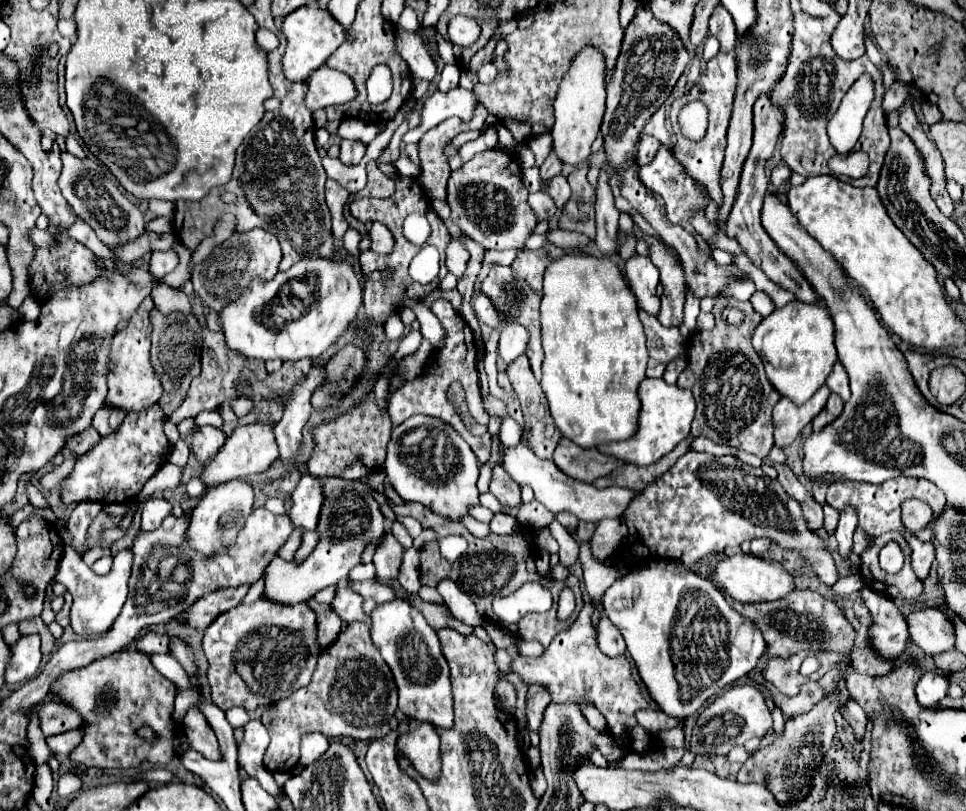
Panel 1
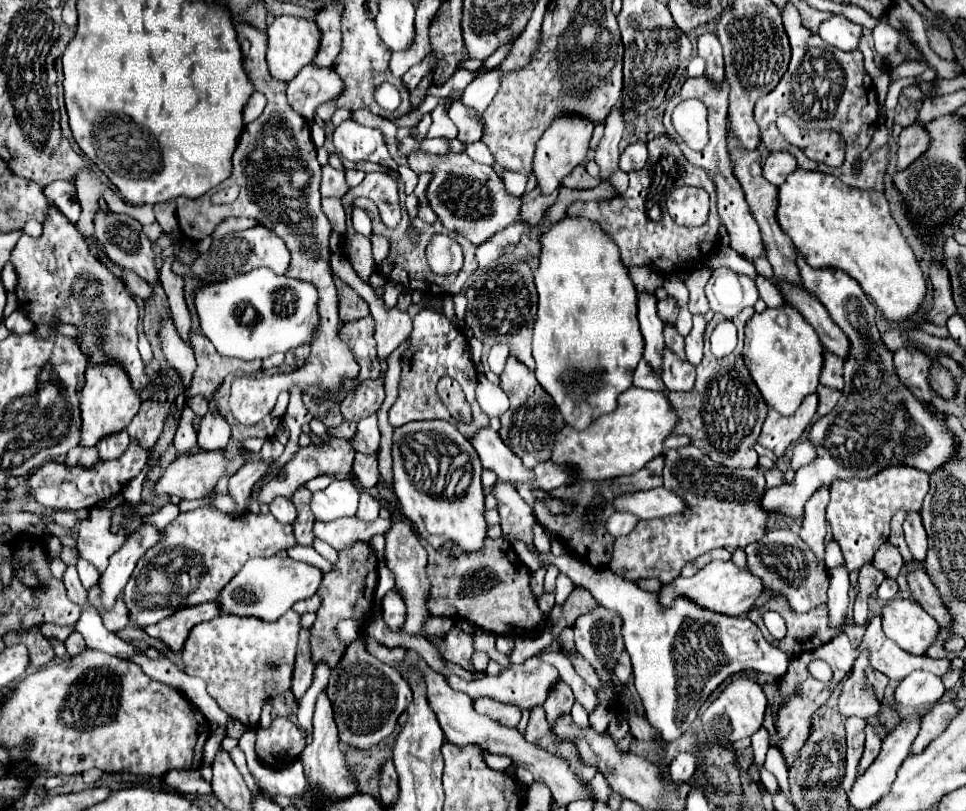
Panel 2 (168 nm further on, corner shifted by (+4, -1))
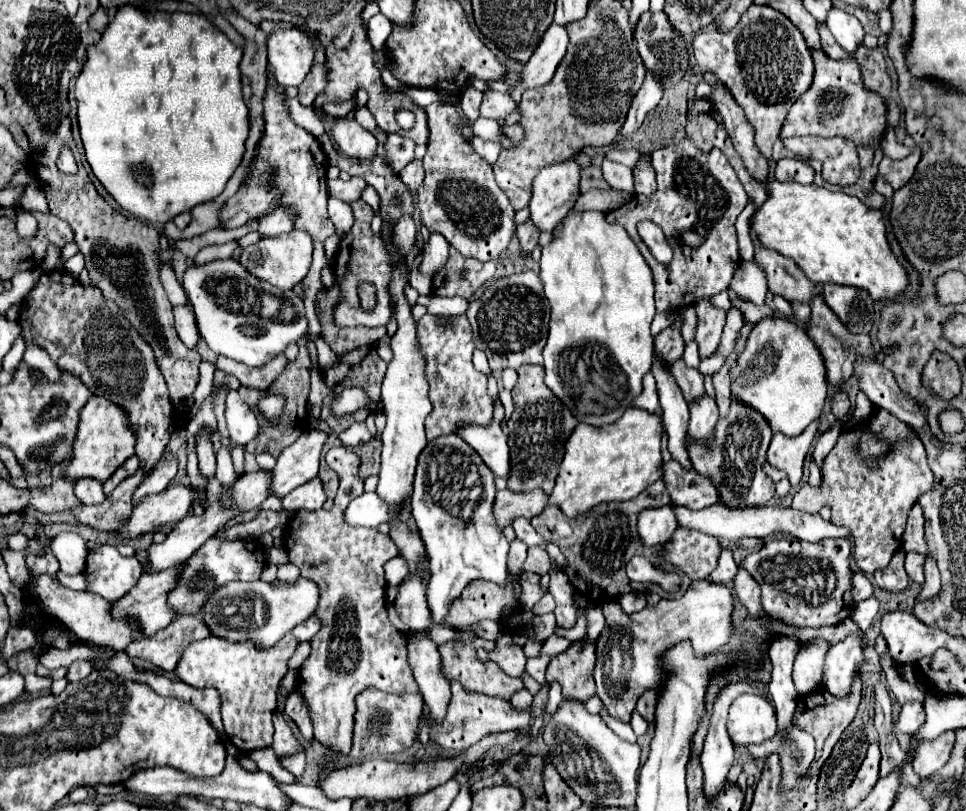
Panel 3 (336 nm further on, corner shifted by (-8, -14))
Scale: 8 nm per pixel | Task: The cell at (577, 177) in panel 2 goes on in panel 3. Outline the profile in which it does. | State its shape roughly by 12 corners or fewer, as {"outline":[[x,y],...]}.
{"outline":[[600,166],[580,170],[580,192],[590,188],[610,188]]}

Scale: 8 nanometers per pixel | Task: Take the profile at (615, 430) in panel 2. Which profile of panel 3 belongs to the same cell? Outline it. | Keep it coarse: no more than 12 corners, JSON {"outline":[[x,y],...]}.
{"outline":[[662,418],[580,422],[548,506],[568,518],[662,478]]}

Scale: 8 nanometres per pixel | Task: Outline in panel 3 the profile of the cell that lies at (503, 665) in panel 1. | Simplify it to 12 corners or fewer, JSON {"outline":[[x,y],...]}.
{"outline":[[526,688],[512,696],[510,704],[528,708],[532,704],[532,694]]}

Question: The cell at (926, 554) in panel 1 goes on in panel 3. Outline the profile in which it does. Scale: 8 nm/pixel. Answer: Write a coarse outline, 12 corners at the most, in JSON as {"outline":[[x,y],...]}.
{"outline":[[920,504],[910,510],[902,534],[904,552],[928,552]]}

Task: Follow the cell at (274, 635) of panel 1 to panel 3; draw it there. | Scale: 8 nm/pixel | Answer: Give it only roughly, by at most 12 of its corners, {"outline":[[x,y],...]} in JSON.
{"outline":[[208,636],[174,672],[220,692],[240,752],[272,744],[272,702],[298,640],[264,652]]}

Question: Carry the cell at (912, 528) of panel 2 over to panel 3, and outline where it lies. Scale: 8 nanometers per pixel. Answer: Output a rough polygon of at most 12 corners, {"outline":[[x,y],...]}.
{"outline":[[932,558],[924,564],[924,584],[916,600],[932,600],[940,592],[940,572]]}

